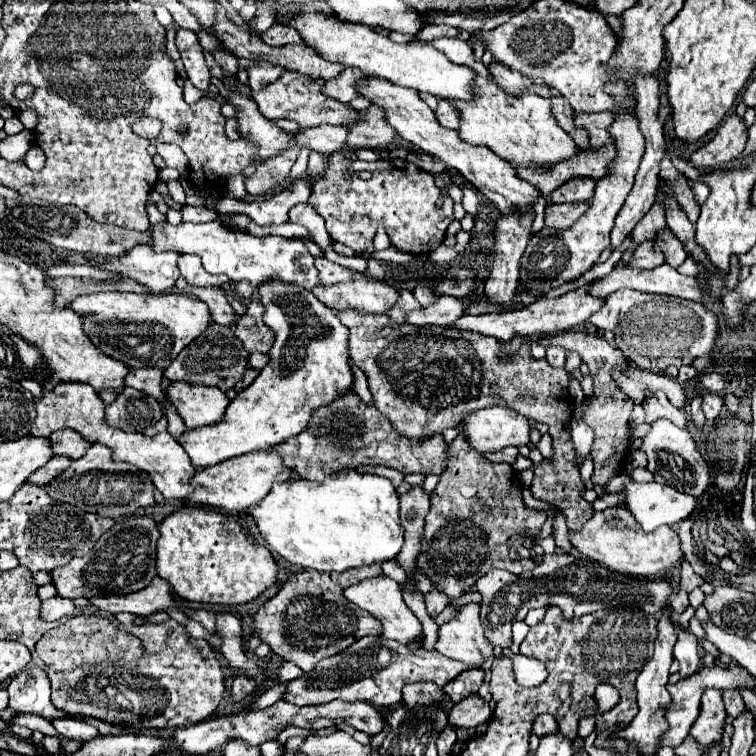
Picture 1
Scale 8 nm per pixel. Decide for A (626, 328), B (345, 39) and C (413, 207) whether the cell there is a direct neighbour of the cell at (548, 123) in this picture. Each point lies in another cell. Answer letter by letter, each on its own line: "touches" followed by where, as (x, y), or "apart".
A: apart
B: touches (470, 91)
C: apart

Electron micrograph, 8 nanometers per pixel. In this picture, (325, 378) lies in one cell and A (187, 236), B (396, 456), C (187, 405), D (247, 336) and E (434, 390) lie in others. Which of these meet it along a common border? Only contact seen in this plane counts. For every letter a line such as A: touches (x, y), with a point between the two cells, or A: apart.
A: touches (285, 282)
B: touches (311, 417)
C: touches (214, 422)
D: touches (265, 323)
E: touches (346, 334)

